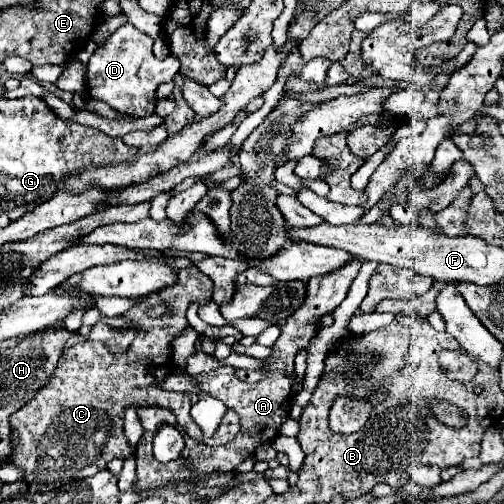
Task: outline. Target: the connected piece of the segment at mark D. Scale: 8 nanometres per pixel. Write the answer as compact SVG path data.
M122 25L104 47L96 49L88 61L88 97L94 101L104 101L110 109L130 117L152 115L156 109L156 87L164 81L172 81L180 71L180 63L174 55L156 59L152 45L154 41L134 25Z

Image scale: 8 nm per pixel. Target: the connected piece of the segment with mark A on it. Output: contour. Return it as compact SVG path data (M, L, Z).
M352 259L352 263L348 263L346 267L334 271L326 277L314 277L308 281L306 299L304 299L302 307L298 307L298 311L294 311L294 315L290 319L286 319L286 323L282 325L282 335L272 345L272 353L262 365L262 369L266 373L264 379L260 379L258 383L240 381L236 377L234 367L220 367L216 371L200 373L194 377L196 387L200 391L210 393L210 397L222 401L228 409L234 409L240 415L240 433L236 435L236 439L230 445L208 447L204 443L186 439L186 449L182 451L182 457L190 459L190 465L194 467L194 471L202 471L202 475L212 475L214 471L234 471L238 467L238 463L242 463L244 459L254 455L254 451L260 447L260 443L268 443L278 437L278 431L290 413L290 393L292 393L290 391L290 375L294 371L294 359L304 347L308 347L310 339L318 335L320 319L326 313L334 311L342 303L342 299L348 293L350 283L358 275L360 265L362 263L358 259Z

